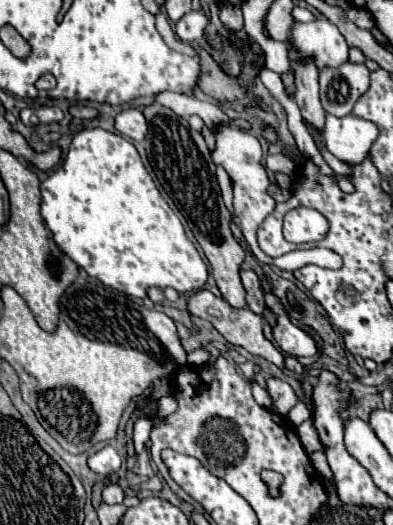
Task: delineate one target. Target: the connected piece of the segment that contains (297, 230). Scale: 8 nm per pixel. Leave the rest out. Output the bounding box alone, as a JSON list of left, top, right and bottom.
[283,207,329,243]

